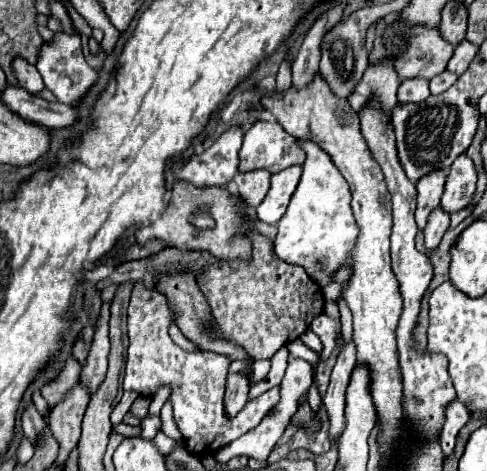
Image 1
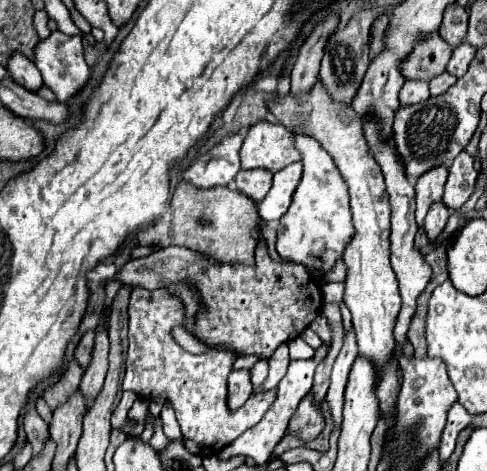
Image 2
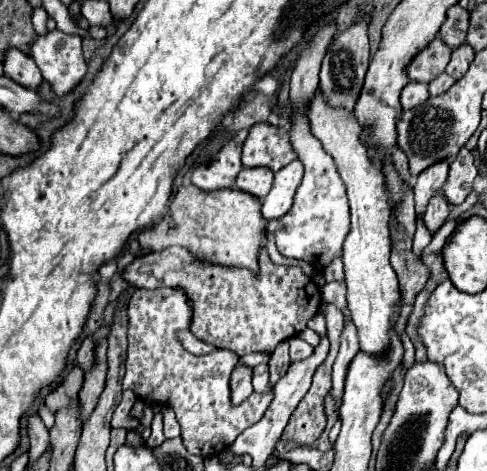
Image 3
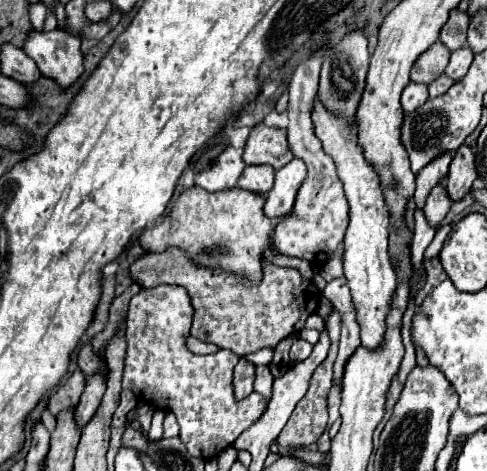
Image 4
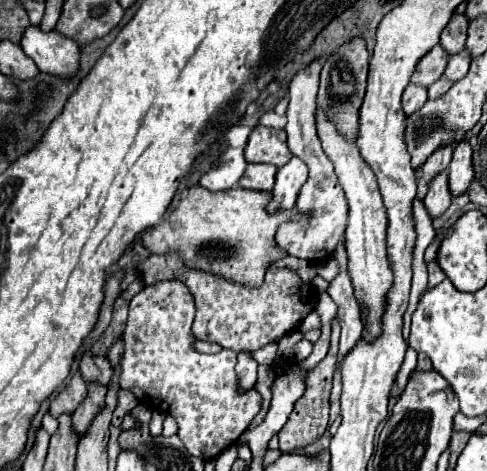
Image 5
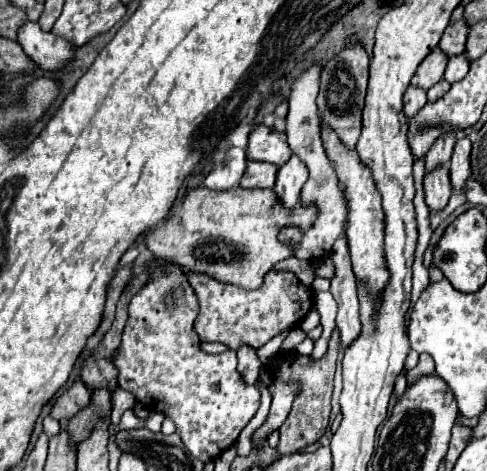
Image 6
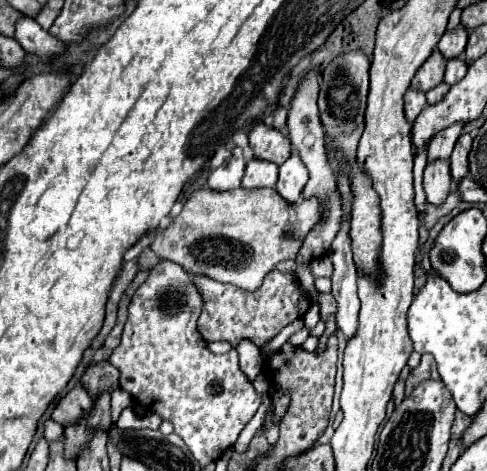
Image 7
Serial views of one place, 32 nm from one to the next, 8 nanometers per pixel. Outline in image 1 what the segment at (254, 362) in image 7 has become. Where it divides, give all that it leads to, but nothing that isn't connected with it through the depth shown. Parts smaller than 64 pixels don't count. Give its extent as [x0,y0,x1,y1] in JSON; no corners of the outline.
[224,372,250,416]

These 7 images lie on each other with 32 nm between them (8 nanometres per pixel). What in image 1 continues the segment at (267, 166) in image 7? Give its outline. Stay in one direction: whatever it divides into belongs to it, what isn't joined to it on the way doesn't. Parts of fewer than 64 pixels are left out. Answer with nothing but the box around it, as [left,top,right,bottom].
[234,170,272,208]

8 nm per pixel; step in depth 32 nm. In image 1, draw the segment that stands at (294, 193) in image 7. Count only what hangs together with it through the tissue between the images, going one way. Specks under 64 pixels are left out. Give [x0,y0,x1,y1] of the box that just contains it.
[256,164,302,224]

